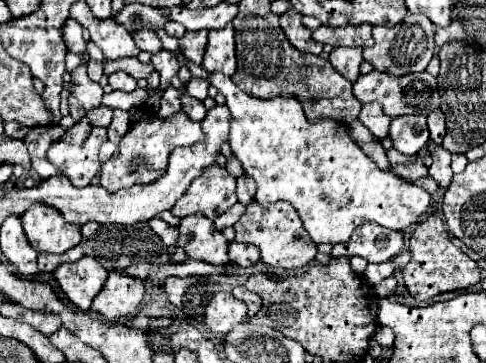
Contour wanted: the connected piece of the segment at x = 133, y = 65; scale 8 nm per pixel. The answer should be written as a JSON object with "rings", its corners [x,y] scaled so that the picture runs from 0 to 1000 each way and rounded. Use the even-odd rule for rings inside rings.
{"rings":[[[245,160],[245,165],[216,165],[212,171],[216,209],[228,209],[233,198],[257,198],[274,215],[302,215],[315,193],[311,176],[290,176],[282,160]]]}

